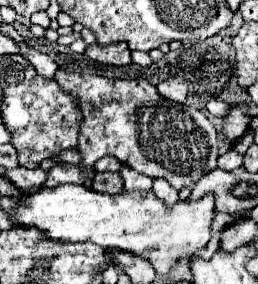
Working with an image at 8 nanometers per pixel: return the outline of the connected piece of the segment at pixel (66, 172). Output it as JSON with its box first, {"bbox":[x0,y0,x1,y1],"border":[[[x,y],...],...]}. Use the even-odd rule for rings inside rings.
{"bbox":[45,70,217,190],"border":[[[57,70],[55,80],[65,92],[79,96],[83,122],[79,128],[79,152],[82,164],[55,166],[47,172],[45,188],[59,184],[83,184],[86,173],[93,170],[95,162],[103,156],[115,156],[121,164],[149,176],[163,178],[175,190],[191,188],[203,174],[217,168],[217,130],[209,118],[195,108],[165,100],[157,94],[157,88],[143,78],[119,80],[105,76],[85,76],[77,72]]]}

